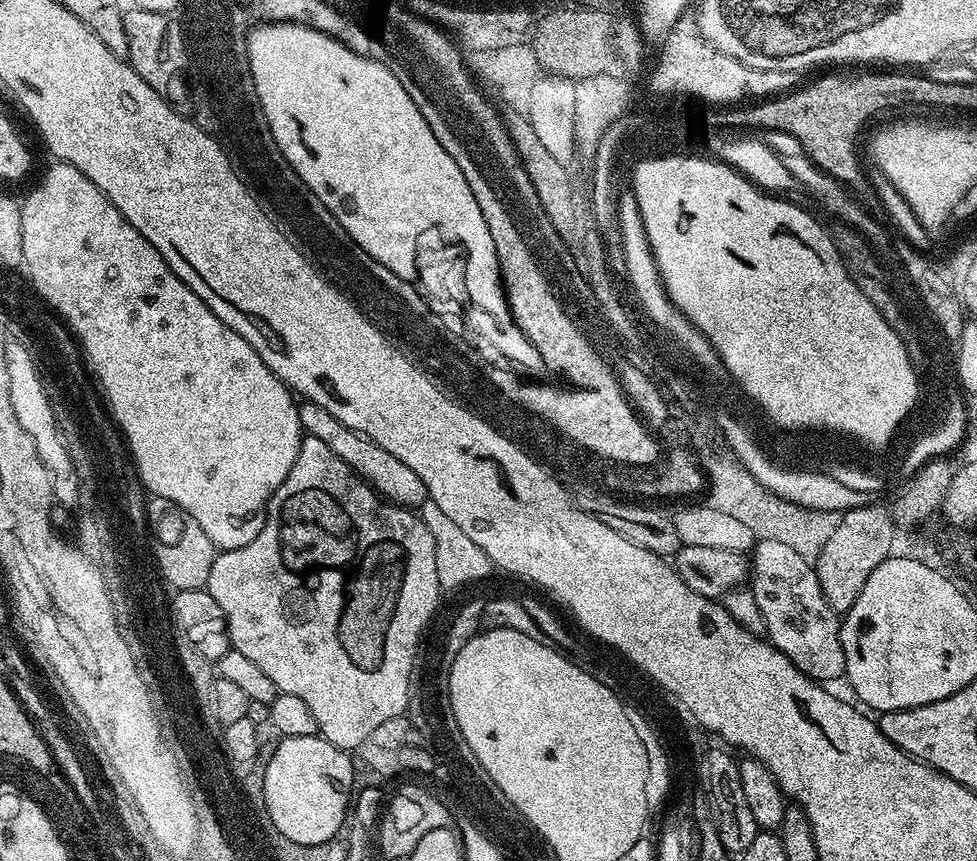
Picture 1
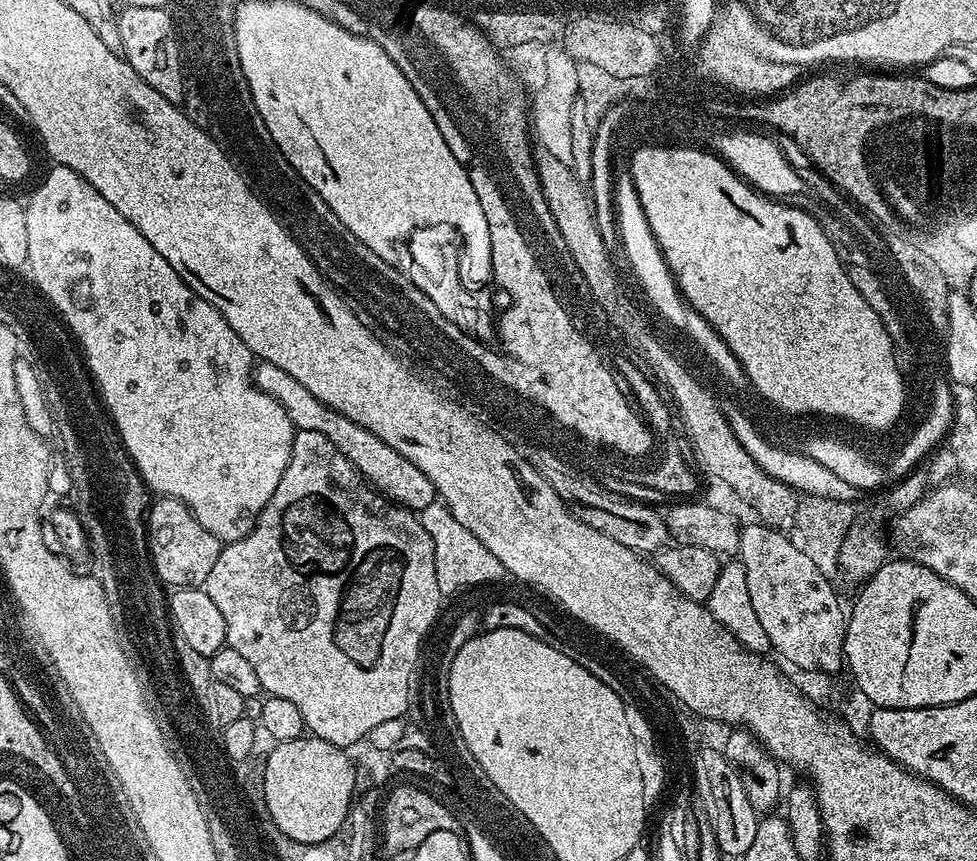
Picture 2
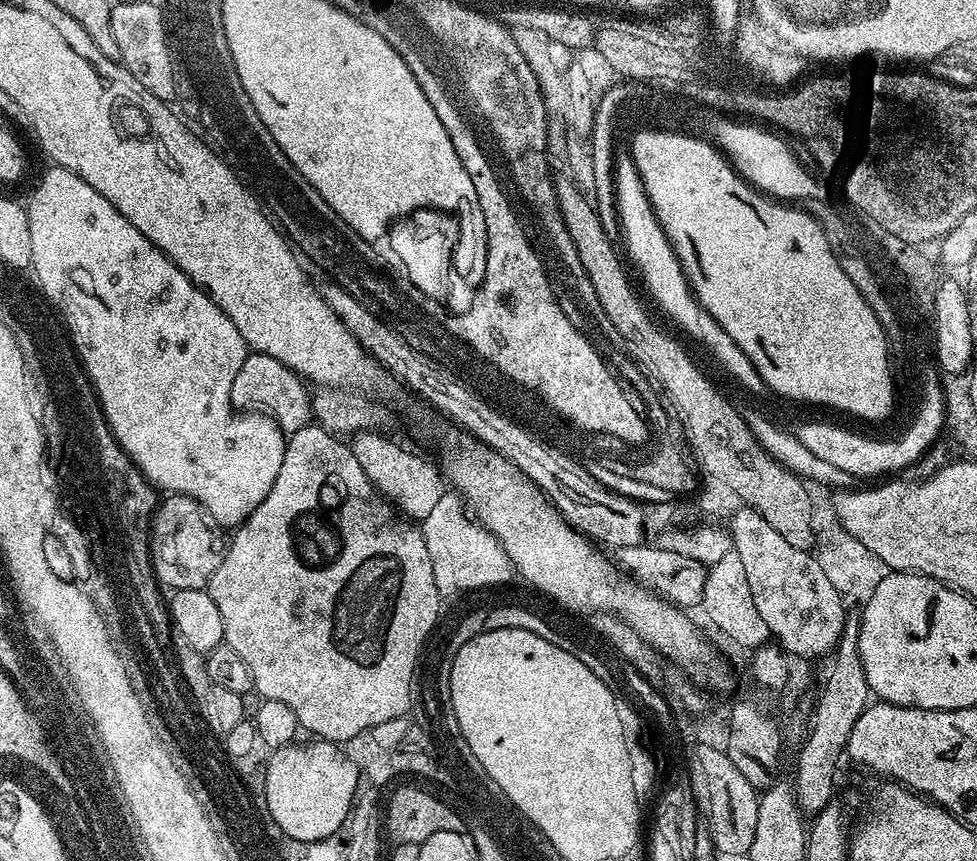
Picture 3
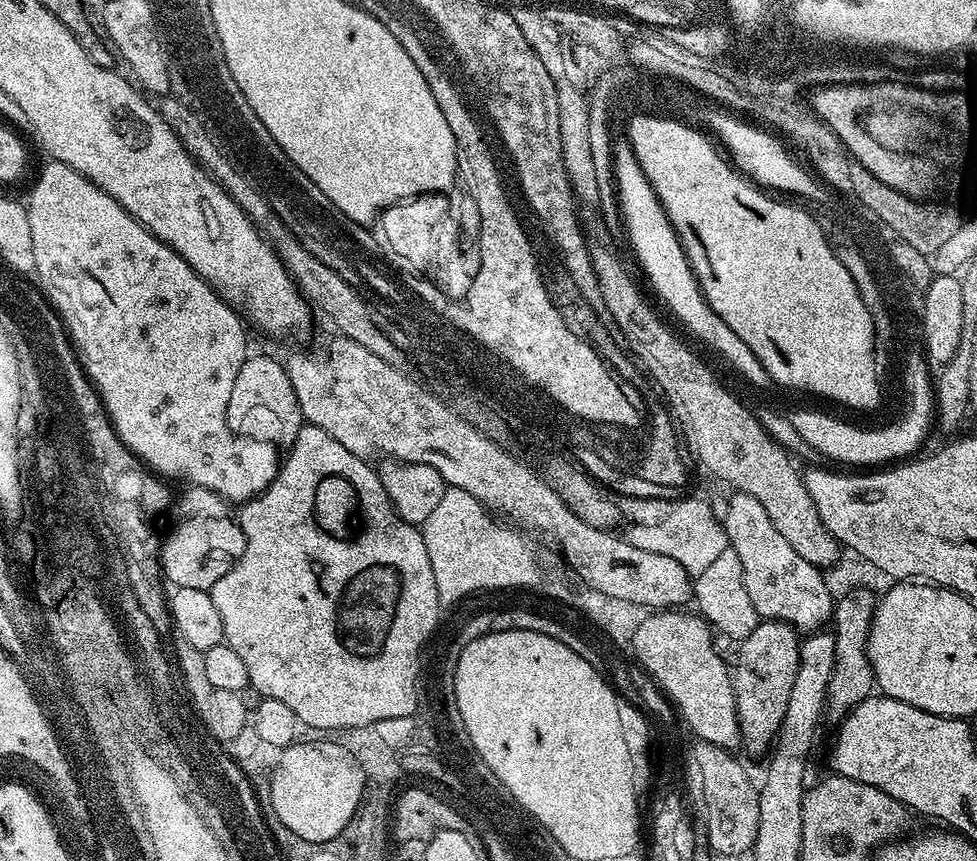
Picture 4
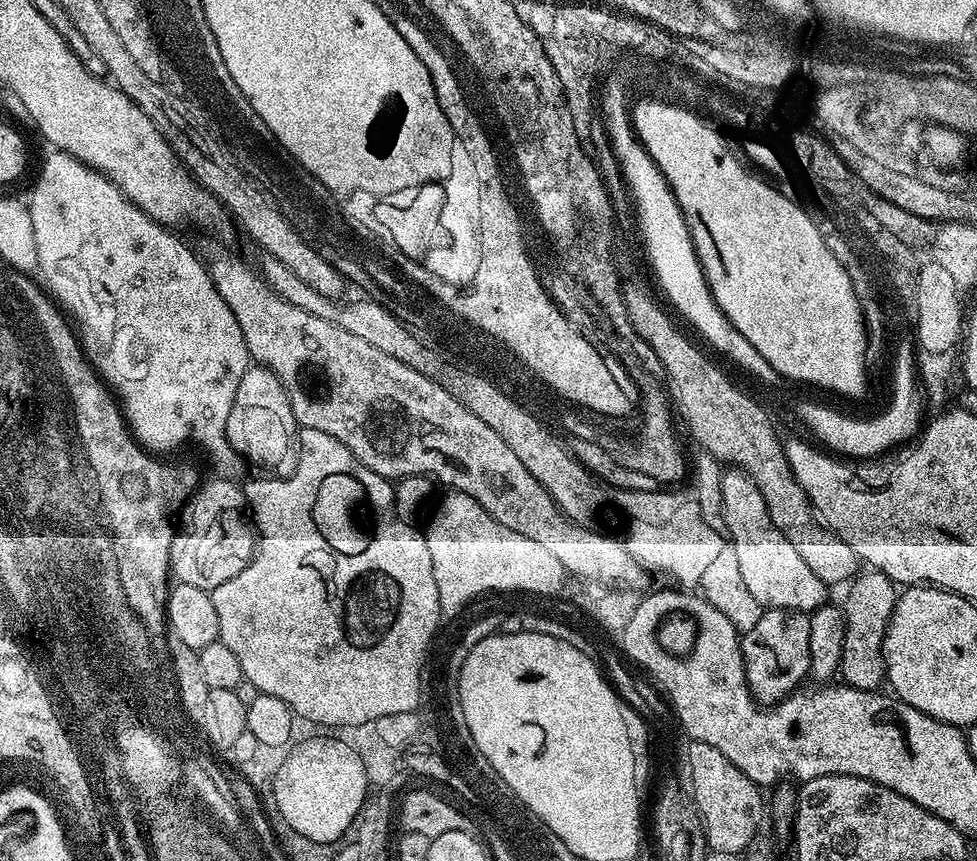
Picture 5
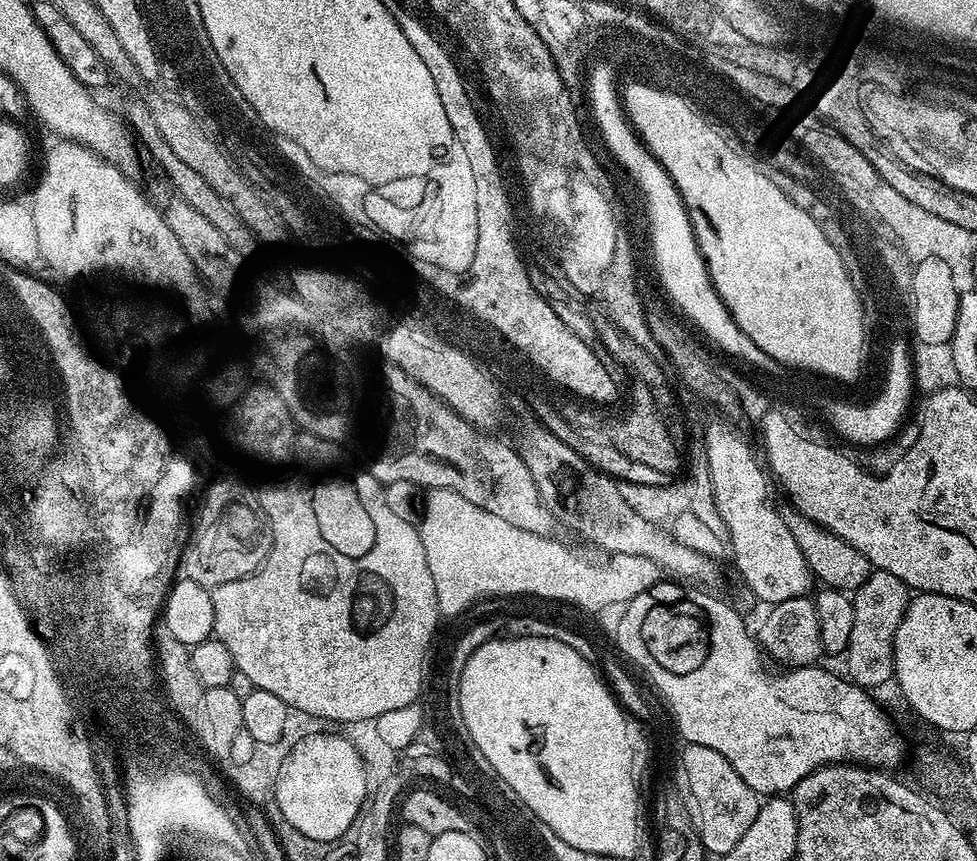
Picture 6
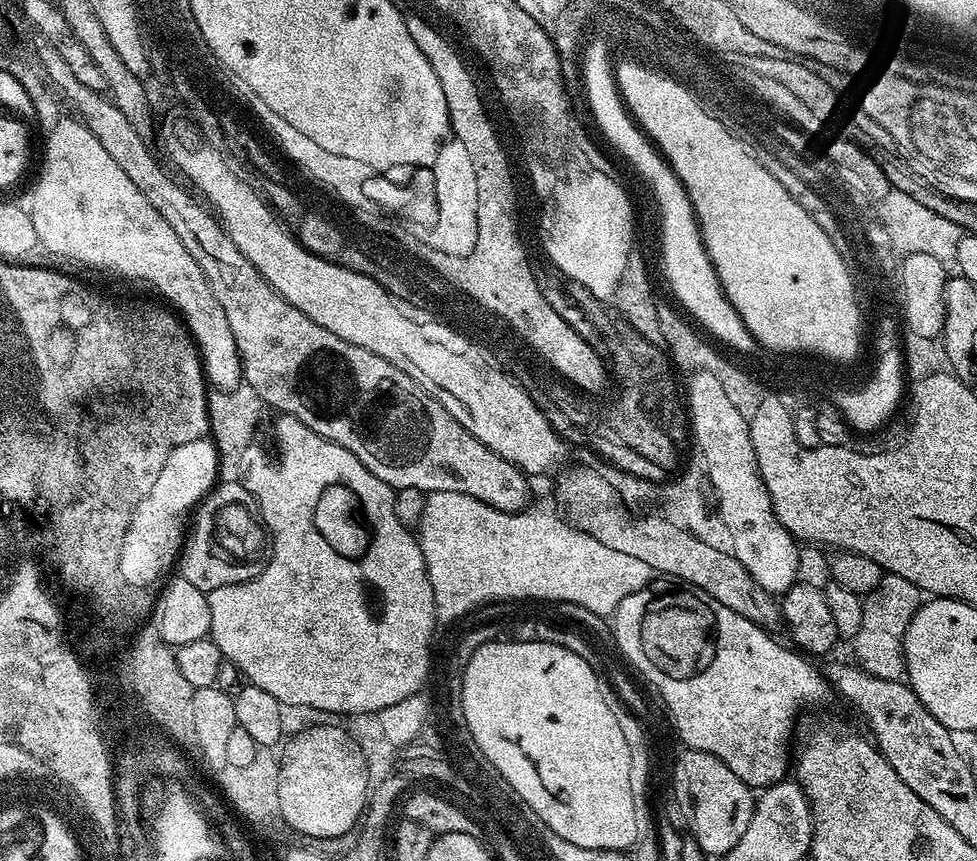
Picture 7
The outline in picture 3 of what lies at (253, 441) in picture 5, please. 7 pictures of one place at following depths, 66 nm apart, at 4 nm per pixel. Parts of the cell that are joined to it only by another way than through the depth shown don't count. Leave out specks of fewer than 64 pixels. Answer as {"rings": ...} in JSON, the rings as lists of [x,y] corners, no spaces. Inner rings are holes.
{"rings":[[[249,351],[238,374],[234,374],[230,398],[233,409],[259,410],[271,416],[281,432],[291,434],[302,430],[313,419],[312,396],[307,387],[309,385],[282,362],[278,362],[278,358],[270,358],[270,354],[265,352]]]}

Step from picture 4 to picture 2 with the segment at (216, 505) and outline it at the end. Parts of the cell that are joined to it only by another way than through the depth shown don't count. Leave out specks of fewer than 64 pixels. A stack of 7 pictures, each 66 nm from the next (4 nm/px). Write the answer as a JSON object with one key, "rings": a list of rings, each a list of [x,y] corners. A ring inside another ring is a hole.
{"rings":[[[160,496],[151,501],[146,515],[147,548],[152,571],[161,585],[169,589],[199,588],[210,578],[214,562],[218,562],[222,542],[194,518],[194,514],[172,496]]]}

